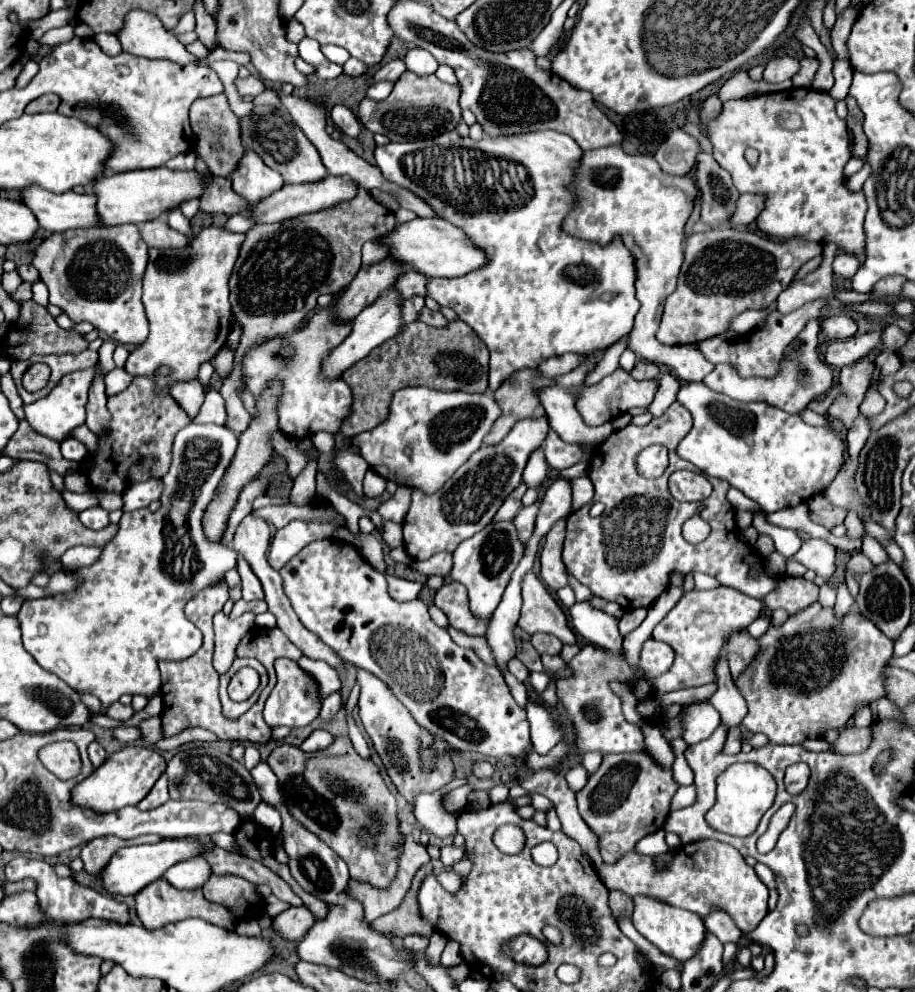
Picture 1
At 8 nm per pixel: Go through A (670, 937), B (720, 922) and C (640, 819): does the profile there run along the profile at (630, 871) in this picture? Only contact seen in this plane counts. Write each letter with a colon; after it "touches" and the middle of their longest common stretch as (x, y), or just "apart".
A: touches (670, 904)
B: touches (728, 915)
C: touches (619, 857)

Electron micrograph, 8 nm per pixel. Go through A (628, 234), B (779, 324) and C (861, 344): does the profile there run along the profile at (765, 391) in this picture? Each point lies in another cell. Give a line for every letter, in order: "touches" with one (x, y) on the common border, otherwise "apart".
A: touches (709, 373)
B: touches (781, 361)
C: touches (825, 362)

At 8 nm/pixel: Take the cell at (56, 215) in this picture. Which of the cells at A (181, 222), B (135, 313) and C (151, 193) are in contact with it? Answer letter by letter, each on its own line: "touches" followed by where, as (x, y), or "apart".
A: apart
B: touches (75, 228)
C: touches (95, 206)

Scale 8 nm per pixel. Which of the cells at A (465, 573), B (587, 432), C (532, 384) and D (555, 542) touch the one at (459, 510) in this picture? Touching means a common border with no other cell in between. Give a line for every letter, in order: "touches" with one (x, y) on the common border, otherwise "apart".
A: touches (470, 536)
B: touches (548, 419)
C: touches (511, 429)
D: apart

